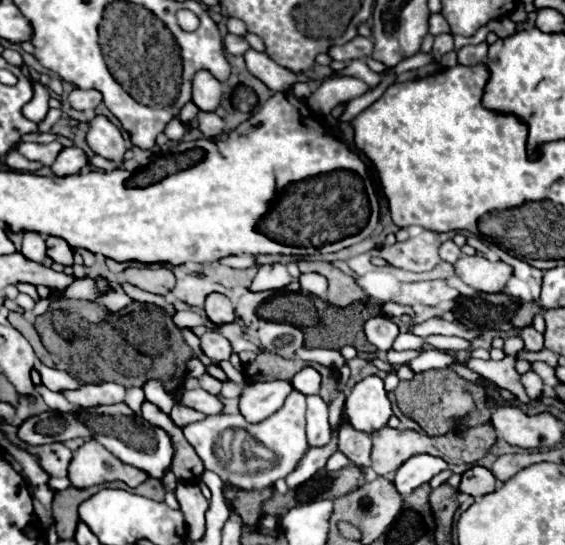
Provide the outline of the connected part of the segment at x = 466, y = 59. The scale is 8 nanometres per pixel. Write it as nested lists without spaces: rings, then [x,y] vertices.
[[[479,44],[479,46],[463,46],[457,50],[457,60],[461,66],[475,66],[475,64],[481,64],[485,62],[485,56],[487,56],[487,44]]]

